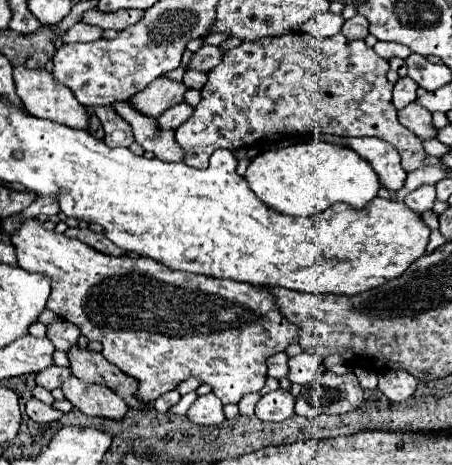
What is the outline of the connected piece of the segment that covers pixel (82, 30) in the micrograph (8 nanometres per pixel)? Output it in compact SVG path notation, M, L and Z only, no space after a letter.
M77 22L67 30L63 36L63 42L91 42L91 40L101 40L103 38L103 28L89 26L85 22Z

